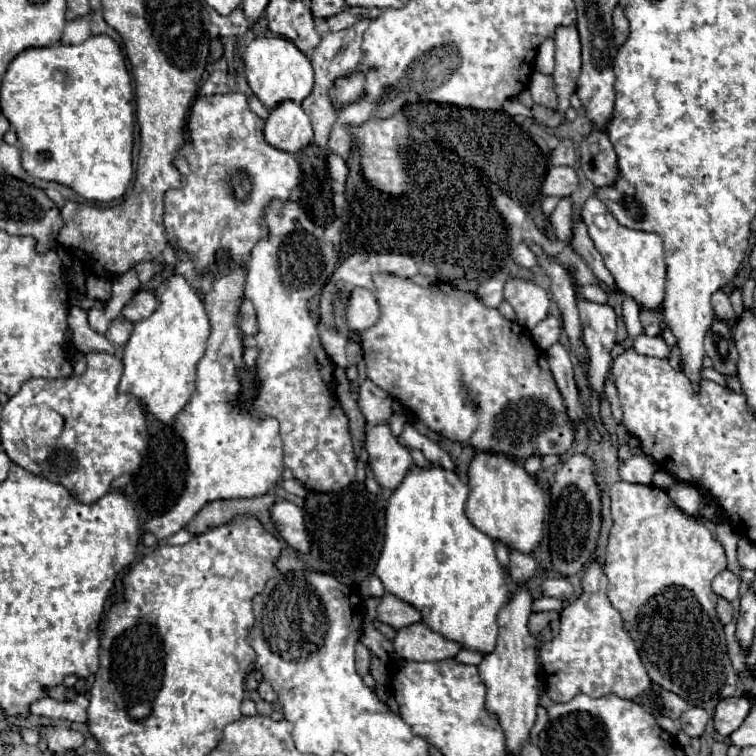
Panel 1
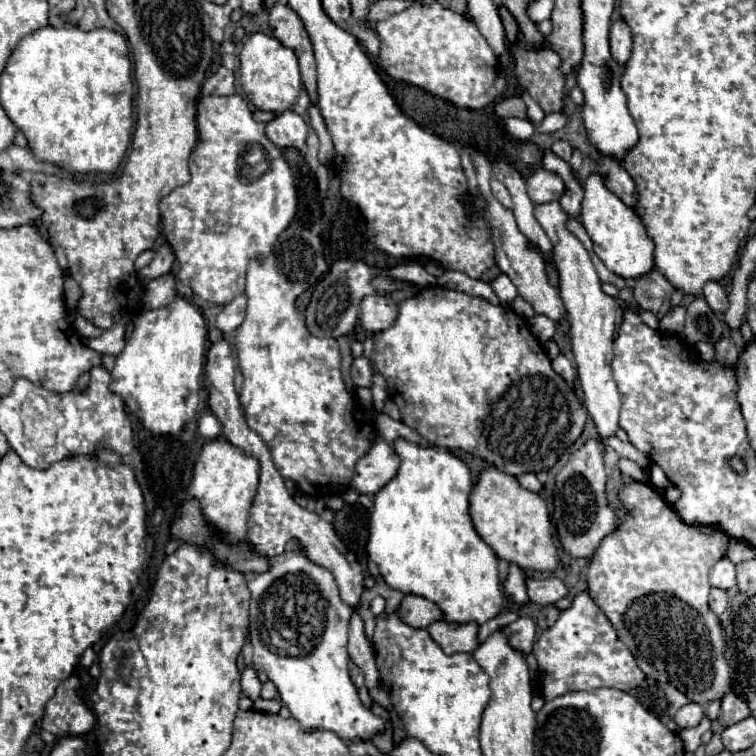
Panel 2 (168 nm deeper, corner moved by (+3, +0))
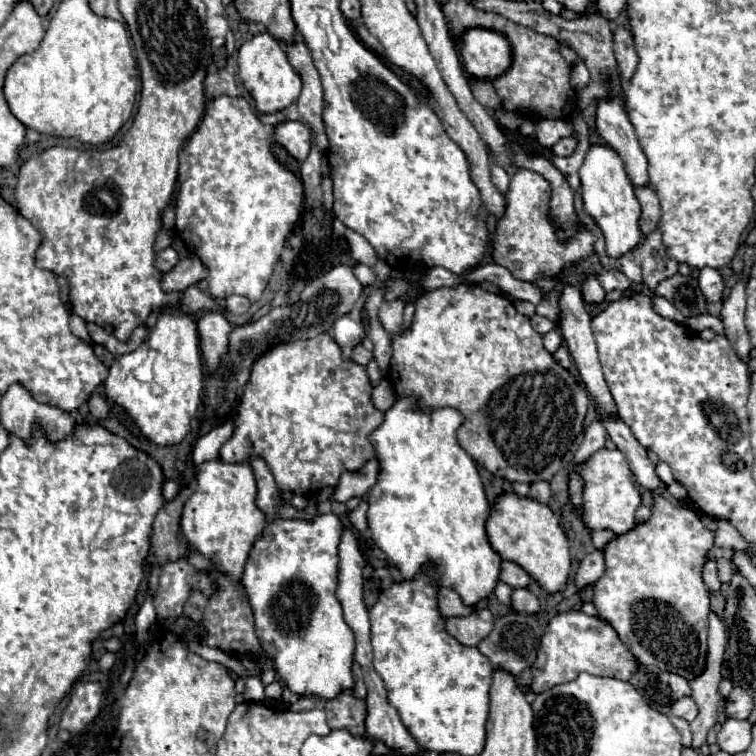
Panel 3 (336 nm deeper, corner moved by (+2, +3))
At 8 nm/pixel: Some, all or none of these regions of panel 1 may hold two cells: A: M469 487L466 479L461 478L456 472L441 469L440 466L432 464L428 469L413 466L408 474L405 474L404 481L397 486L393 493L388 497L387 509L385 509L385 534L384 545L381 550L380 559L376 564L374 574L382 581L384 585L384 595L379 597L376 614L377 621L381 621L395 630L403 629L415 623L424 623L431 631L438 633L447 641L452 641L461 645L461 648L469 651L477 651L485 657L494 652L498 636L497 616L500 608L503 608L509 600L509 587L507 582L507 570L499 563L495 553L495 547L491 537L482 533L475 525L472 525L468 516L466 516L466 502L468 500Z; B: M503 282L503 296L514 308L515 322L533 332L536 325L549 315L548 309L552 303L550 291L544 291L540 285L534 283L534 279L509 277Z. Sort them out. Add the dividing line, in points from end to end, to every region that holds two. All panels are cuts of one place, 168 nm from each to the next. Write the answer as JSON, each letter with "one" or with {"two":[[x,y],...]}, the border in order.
{"A":{"two":[[385,592],[390,592],[411,604],[419,612],[421,621]]},"B":"one"}

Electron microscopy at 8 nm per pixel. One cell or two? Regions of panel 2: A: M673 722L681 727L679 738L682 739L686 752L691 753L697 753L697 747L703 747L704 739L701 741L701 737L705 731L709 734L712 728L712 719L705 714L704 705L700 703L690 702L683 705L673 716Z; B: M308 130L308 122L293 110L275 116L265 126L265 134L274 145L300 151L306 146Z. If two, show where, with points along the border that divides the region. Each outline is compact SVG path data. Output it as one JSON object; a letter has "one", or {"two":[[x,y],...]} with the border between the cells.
{"A":{"two":[[704,713],[697,724],[681,729]]},"B":"one"}

